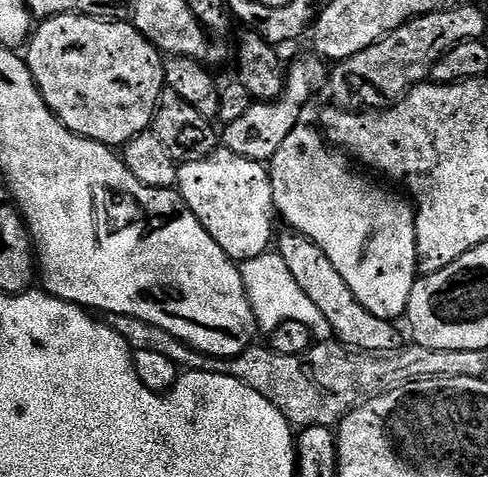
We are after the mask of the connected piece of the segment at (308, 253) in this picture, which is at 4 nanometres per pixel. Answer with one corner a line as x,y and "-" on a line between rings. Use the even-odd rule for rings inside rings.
290,230
281,232
277,236
279,256
285,258
285,267
289,270
289,274
293,274
297,286
301,286
301,290
305,290
305,294
309,294
309,299
316,304
317,310
325,314
325,322
329,322
332,337
338,343
345,344
348,348
374,352
384,352
400,347
401,340
399,340
398,330
395,329
396,325
392,321
382,320
369,314
369,310
365,310
365,306
357,302
353,290
349,290
341,274
337,274
337,266
333,266
333,262
325,258
325,250
321,250
321,246
317,246
300,232

